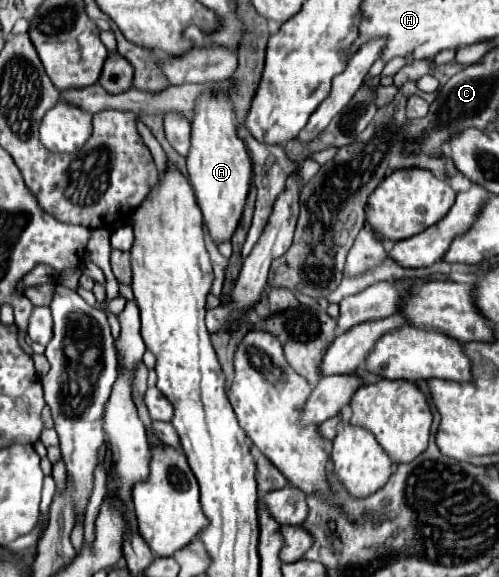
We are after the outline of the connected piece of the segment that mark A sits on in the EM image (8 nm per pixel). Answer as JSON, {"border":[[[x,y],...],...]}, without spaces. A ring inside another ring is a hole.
{"border":[[[201,95],[191,119],[191,151],[187,155],[187,173],[203,213],[211,239],[219,245],[231,241],[251,185],[251,161],[245,145],[239,141],[233,123],[233,103],[227,95]]]}

